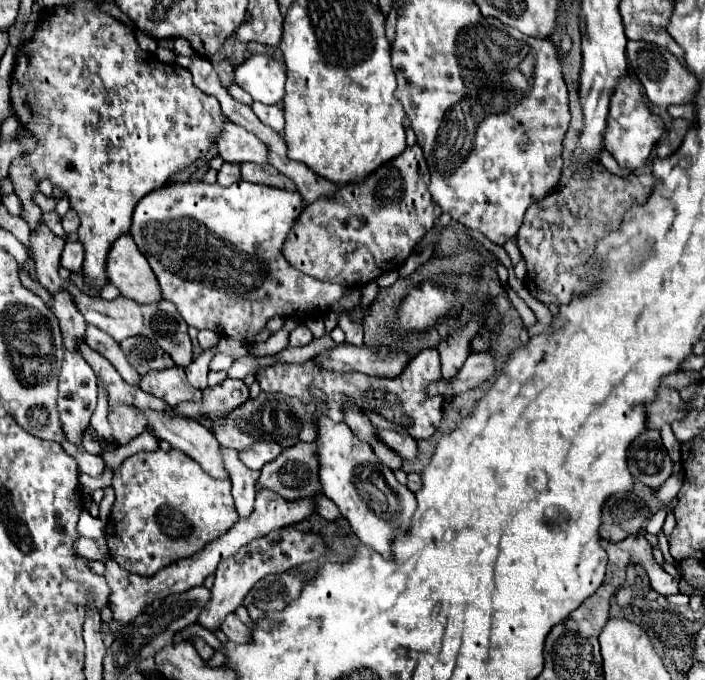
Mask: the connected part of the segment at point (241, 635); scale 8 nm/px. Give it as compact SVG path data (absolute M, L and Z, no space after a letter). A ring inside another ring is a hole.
M235 612L227 614L227 618L221 624L221 632L233 642L247 642L247 638L249 638L247 626L239 620L239 616Z

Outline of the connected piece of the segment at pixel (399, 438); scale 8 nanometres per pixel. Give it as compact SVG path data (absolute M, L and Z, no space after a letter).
M377 430L377 438L387 444L391 450L395 450L401 458L413 460L417 456L417 442L415 438L399 432L387 432L387 430Z

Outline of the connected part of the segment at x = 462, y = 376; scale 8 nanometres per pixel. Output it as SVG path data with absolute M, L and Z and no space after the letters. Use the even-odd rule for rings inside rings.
M485 352L481 354L469 354L469 358L465 360L463 368L453 376L453 378L439 378L435 382L429 384L427 388L427 396L457 396L469 388L477 388L479 384L483 384L485 380L489 380L495 372L493 366L493 358Z

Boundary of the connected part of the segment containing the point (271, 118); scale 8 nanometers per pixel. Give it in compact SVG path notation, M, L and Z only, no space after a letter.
M253 102L253 106L251 106L253 110L255 110L255 114L257 114L257 118L263 122L263 124L267 124L269 128L273 128L273 130L277 130L279 134L283 134L283 130L285 130L285 118L283 118L283 106L263 106L261 102Z

